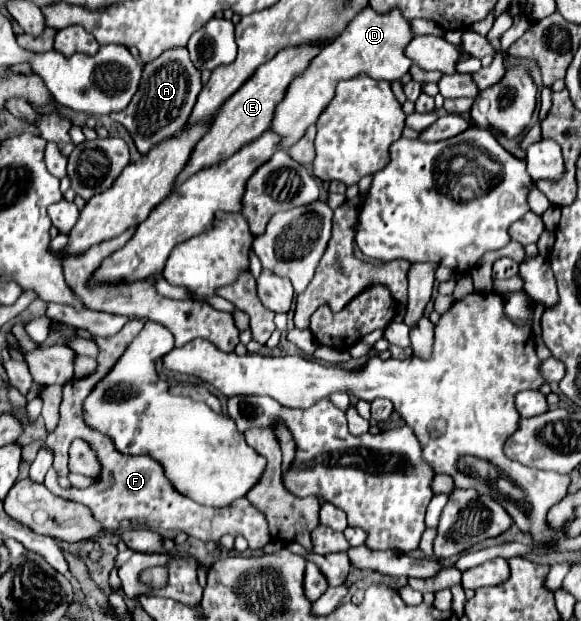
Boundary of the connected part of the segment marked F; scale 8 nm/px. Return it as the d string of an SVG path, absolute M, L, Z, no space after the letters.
M129 320L121 332L113 334L113 336L93 336L93 342L99 348L97 354L97 368L93 374L85 376L85 378L71 378L65 386L63 386L63 398L61 398L61 406L59 406L59 424L57 428L51 432L51 440L57 440L57 470L61 476L67 476L67 450L71 440L81 438L85 440L97 454L97 460L101 464L101 472L97 476L97 482L93 486L89 486L87 490L81 488L61 488L57 484L57 474L51 468L45 476L45 486L55 494L65 498L75 500L75 502L85 504L93 517L99 521L105 529L114 530L123 518L131 520L133 526L147 526L147 528L167 528L167 530L181 530L187 532L189 536L195 536L203 542L219 542L219 538L223 534L231 534L231 536L245 536L245 540L249 542L249 548L253 550L261 550L269 540L269 528L267 528L267 520L265 514L261 514L253 504L249 504L247 498L237 498L233 500L229 506L225 508L203 508L201 504L197 506L193 500L187 500L185 496L181 496L171 484L169 480L165 480L165 474L161 472L161 466L155 460L149 460L147 456L121 456L111 444L109 440L105 440L105 436L101 436L99 432L93 432L91 428L85 428L83 416L81 416L81 404L85 400L85 396L89 396L89 392L93 390L93 386L97 384L97 380L101 380L101 376L105 376L105 372L109 372L109 368L119 360L119 356L125 352L125 348L131 344L131 340L141 332L143 322L141 320Z

